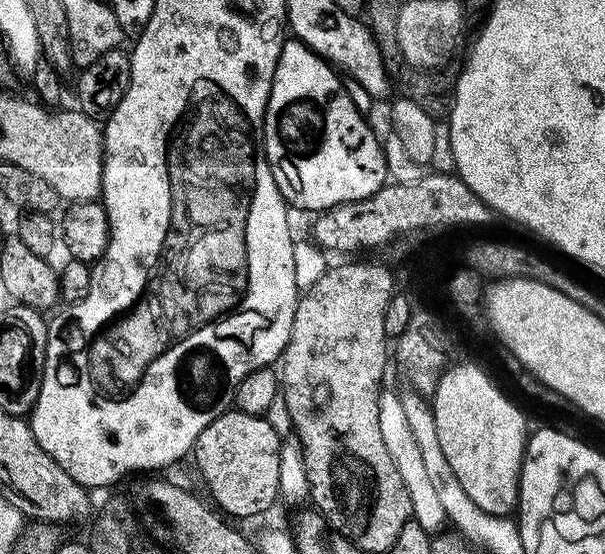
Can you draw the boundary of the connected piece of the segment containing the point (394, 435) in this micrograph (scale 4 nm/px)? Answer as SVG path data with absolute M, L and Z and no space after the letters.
M381 391L378 398L378 430L382 430L382 442L390 458L394 458L394 466L402 478L402 486L410 494L410 506L412 507L412 519L417 520L430 534L436 534L445 527L448 515L442 510L442 501L425 469L422 459L422 450L418 450L418 442L414 442L414 433L410 430L410 422L402 411L402 402L394 391Z

